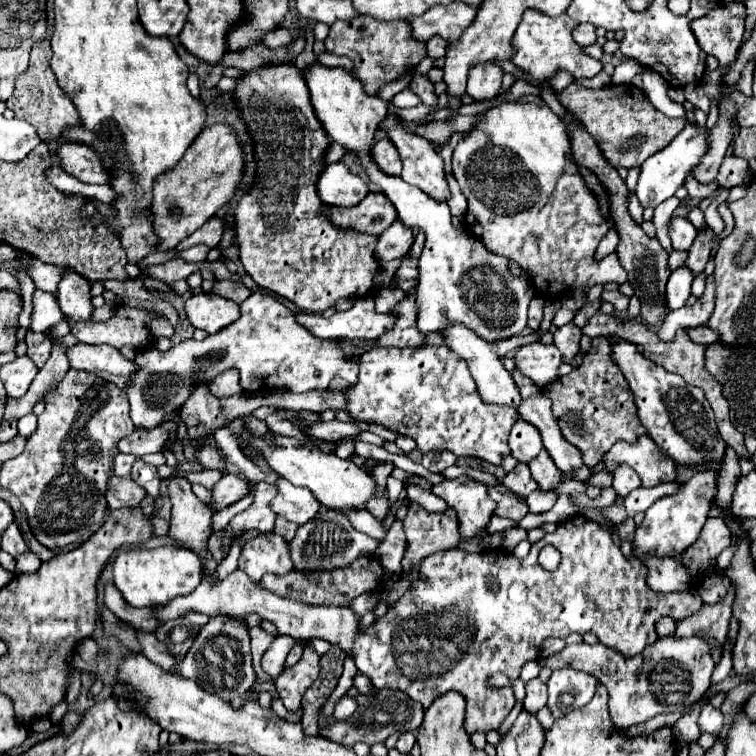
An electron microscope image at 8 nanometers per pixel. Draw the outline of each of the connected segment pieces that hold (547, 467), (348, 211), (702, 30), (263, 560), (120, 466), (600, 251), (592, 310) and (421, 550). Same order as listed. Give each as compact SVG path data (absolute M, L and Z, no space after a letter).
M543 449L535 459L529 461L531 475L539 483L541 491L555 489L557 493L586 493L586 483L574 480L574 487L571 487L571 481L563 481L561 471L549 457L549 453Z
M369 191L365 199L353 207L337 207L323 203L321 211L335 227L355 229L367 235L381 235L397 219L395 207L379 191Z
M727 3L707 15L695 19L691 29L699 47L719 59L719 67L727 67L735 61L745 33L745 5Z
M275 533L249 539L241 551L239 569L245 571L253 581L259 581L265 573L289 573L293 569L293 563L287 555L285 539L279 539L279 535Z
M119 453L119 455L115 457L115 469L113 469L113 473L119 475L119 477L127 477L127 475L131 473L133 463L135 463L135 457L133 457L133 455Z
M611 225L611 227L609 227L609 231L605 233L605 237L601 239L599 247L597 247L595 259L601 259L601 257L605 257L605 255L613 253L617 245L619 245L619 235L617 235L617 229L615 229L615 225Z
M601 300L588 303L578 311L572 322L579 328L583 327L588 319L599 310L600 304Z
M411 503L403 525L407 529L407 551L401 561L403 563L401 577L409 577L409 583L419 581L419 577L421 577L419 569L427 555L433 555L435 551L447 551L447 549L453 549L459 545L459 523L457 523L455 511L451 511L451 509L447 509L445 513L427 513L423 507Z

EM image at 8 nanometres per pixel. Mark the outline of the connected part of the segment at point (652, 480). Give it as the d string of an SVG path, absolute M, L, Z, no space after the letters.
M641 435L639 443L615 443L603 455L605 471L613 473L619 465L629 465L643 481L643 487L655 487L665 481L675 481L677 465L673 459L667 459L659 447L655 447L649 435Z

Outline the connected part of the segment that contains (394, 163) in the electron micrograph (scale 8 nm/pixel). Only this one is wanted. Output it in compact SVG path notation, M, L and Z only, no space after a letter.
M387 137L379 139L379 141L373 145L371 153L373 153L373 159L375 159L375 163L379 165L379 169L383 169L385 173L391 173L391 175L399 175L399 173L401 173L399 153L395 151L395 145L393 145Z

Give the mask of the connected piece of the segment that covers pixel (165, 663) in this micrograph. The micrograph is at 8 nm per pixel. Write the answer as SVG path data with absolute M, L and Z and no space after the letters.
M137 631L137 639L139 639L141 647L143 647L143 655L145 655L151 663L159 665L159 667L161 667L161 669L165 669L165 671L169 671L169 669L177 663L177 659L169 655L167 647L163 647L163 645L155 639L155 635L153 635L153 633Z

